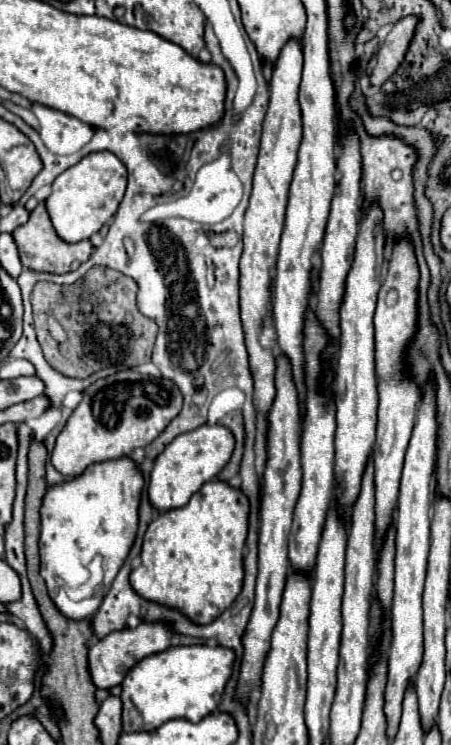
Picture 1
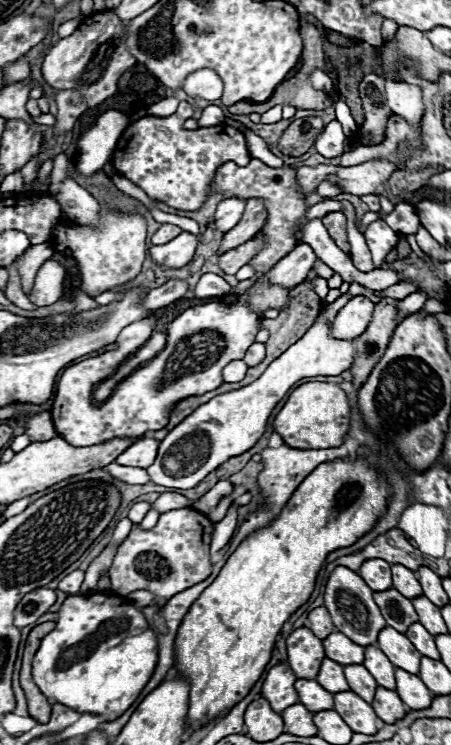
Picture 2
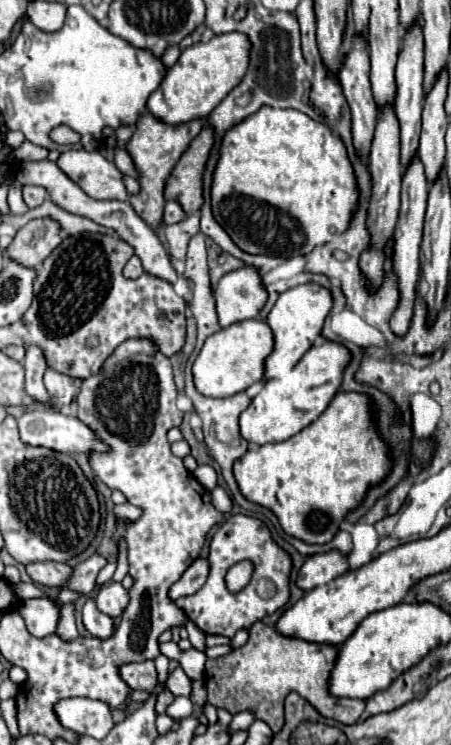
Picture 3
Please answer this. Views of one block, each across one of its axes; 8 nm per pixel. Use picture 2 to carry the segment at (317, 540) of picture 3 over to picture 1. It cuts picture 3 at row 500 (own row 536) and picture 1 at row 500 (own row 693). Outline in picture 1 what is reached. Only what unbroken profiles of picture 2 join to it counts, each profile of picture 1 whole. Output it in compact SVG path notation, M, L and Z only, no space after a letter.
M218 478L206 482L186 506L160 512L160 516L148 526L140 554L142 564L130 574L132 588L146 600L182 610L196 624L212 622L226 608L230 608L230 604L242 590L242 550L248 534L248 514L250 502L240 488L232 488L228 482L222 482Z

